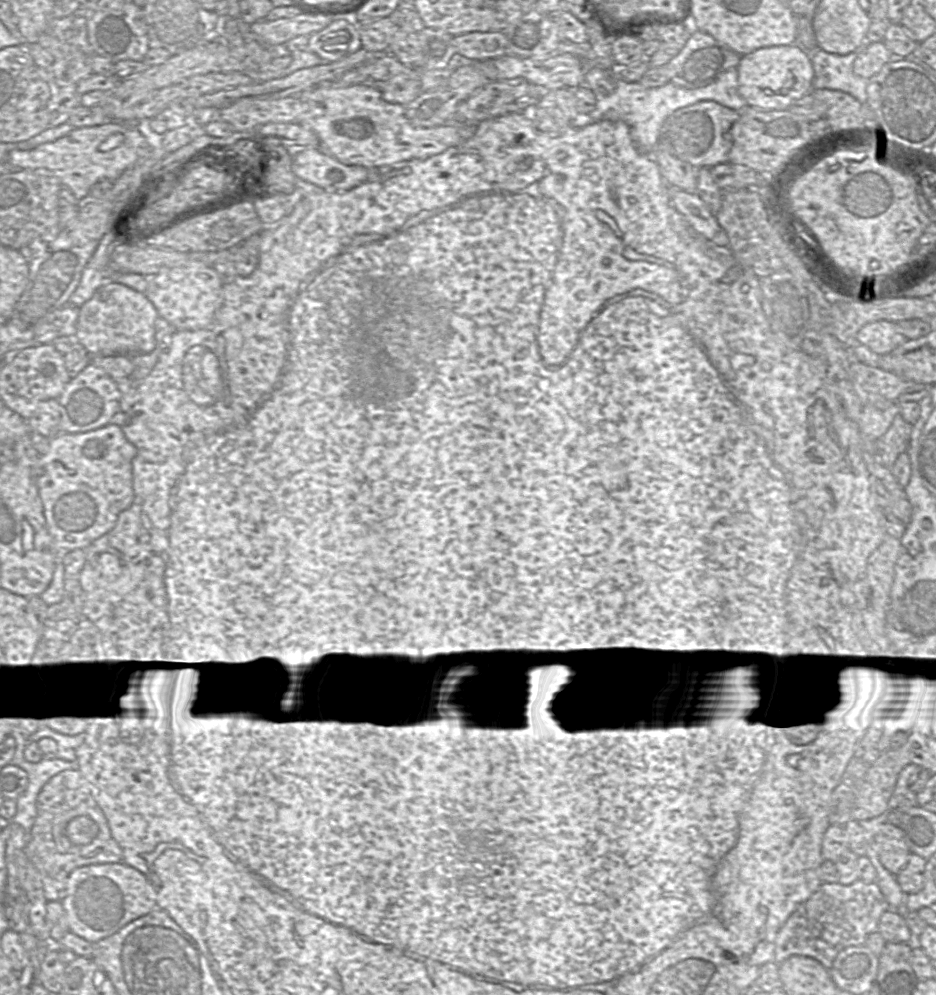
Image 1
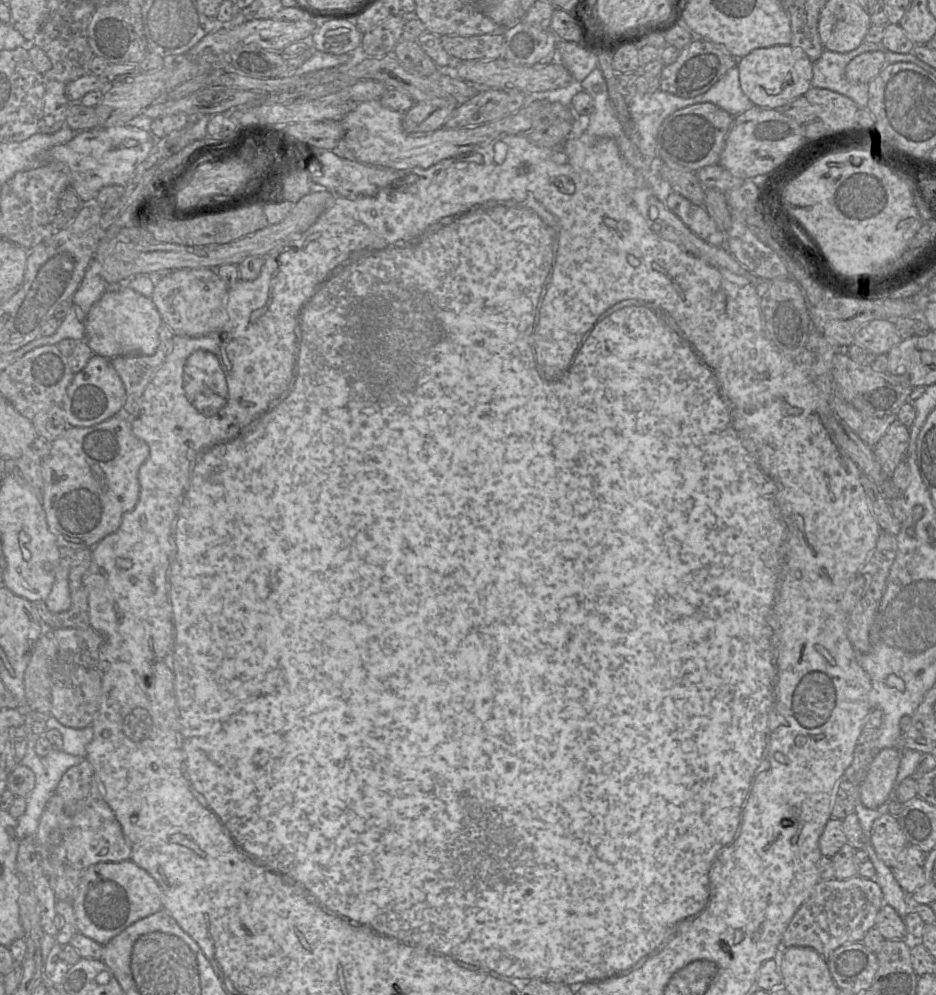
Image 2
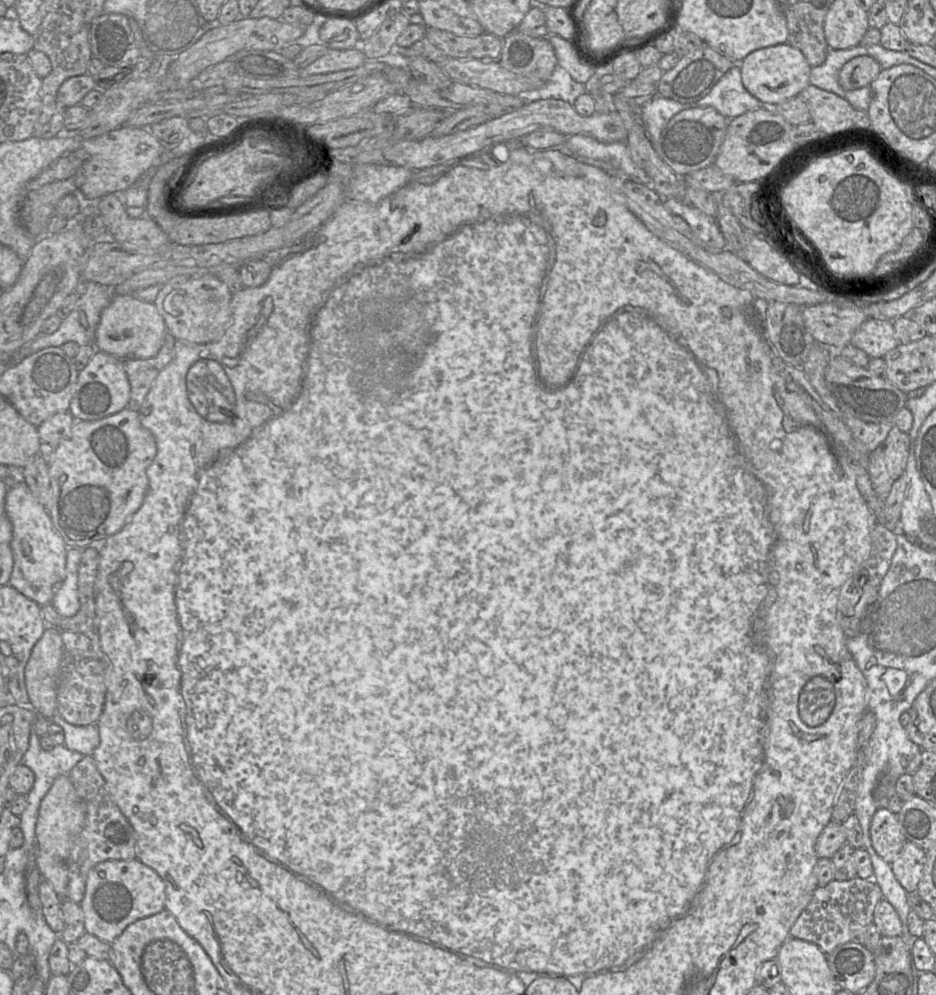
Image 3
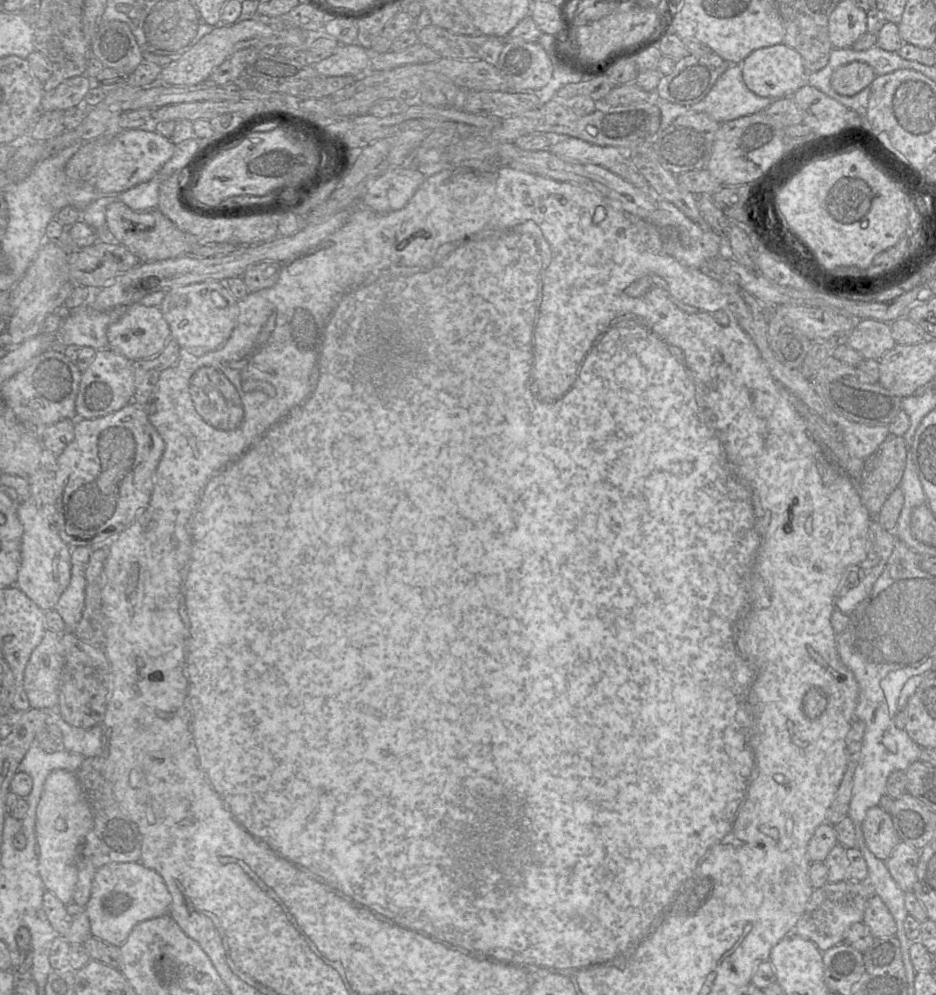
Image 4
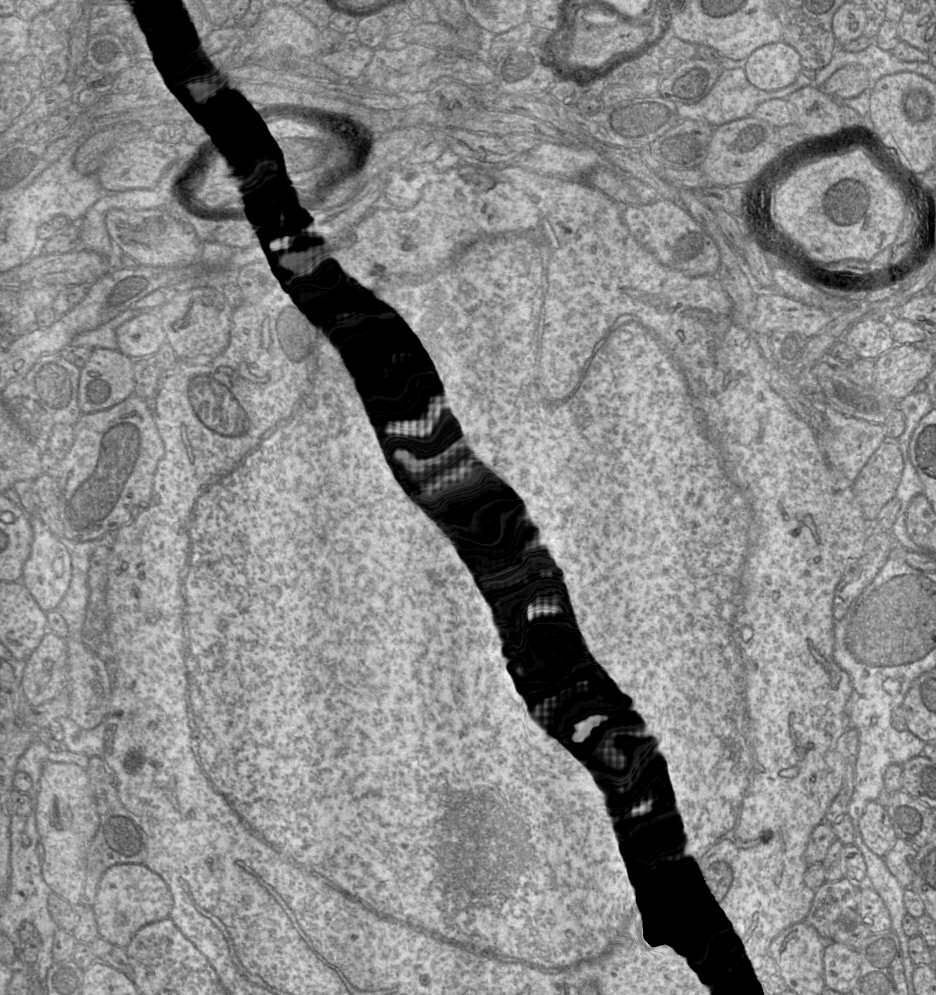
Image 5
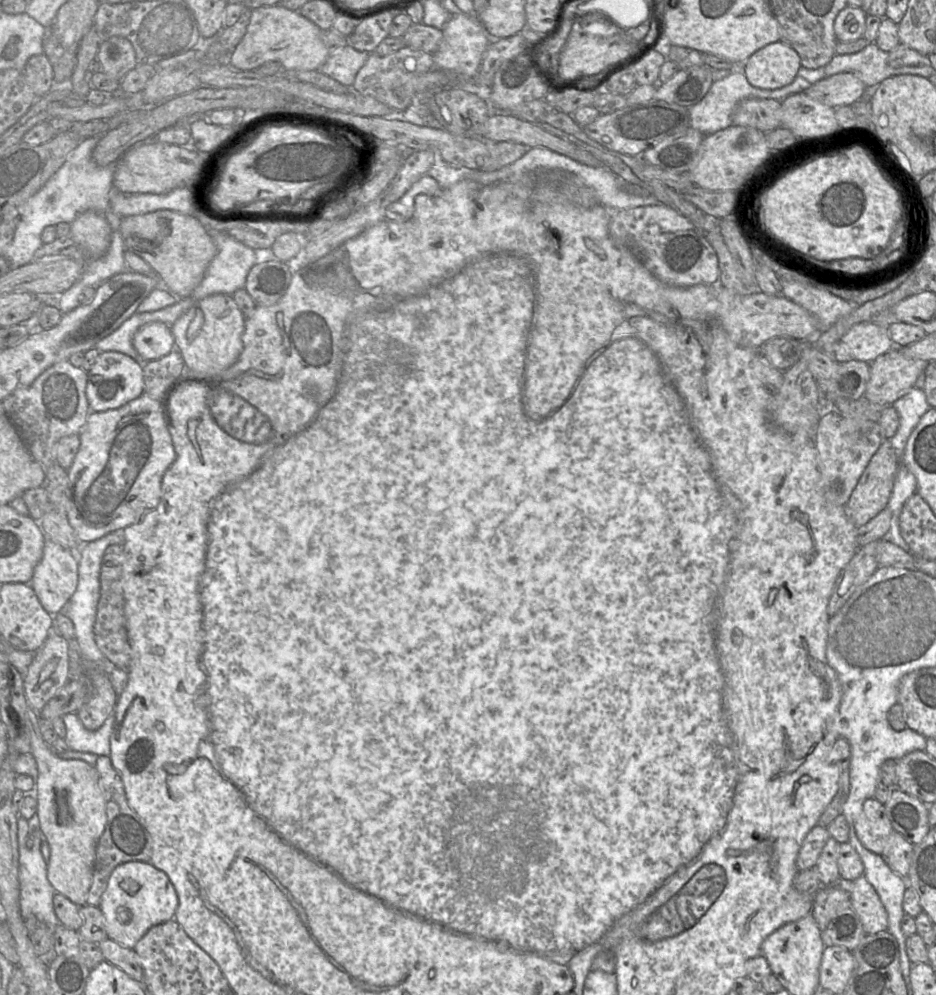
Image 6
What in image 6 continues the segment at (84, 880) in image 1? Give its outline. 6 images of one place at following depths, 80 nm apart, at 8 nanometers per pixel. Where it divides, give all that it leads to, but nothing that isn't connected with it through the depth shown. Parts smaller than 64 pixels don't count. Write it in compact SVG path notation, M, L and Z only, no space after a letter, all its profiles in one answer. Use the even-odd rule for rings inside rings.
M138 861L118 865L112 871L99 904L107 937L131 949L151 927L173 919L177 906L178 896L168 876L149 862Z

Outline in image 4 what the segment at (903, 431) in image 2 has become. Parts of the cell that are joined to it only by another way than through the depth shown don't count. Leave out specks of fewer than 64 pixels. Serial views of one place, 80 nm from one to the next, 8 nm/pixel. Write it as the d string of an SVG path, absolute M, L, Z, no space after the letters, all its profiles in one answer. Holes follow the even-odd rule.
M889 433L878 448L864 460L857 489L871 518L876 519L885 501L899 487L906 457L904 437Z

